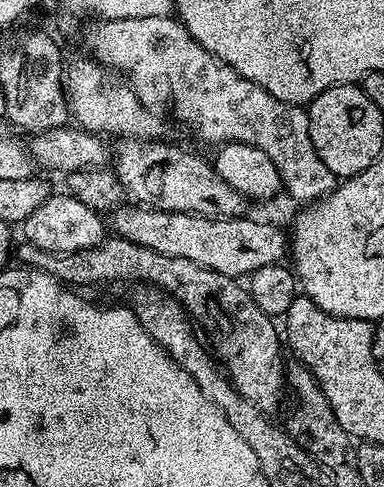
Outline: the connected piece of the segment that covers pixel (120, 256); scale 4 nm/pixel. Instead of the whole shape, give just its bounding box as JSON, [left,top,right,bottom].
[16,235,287,414]

